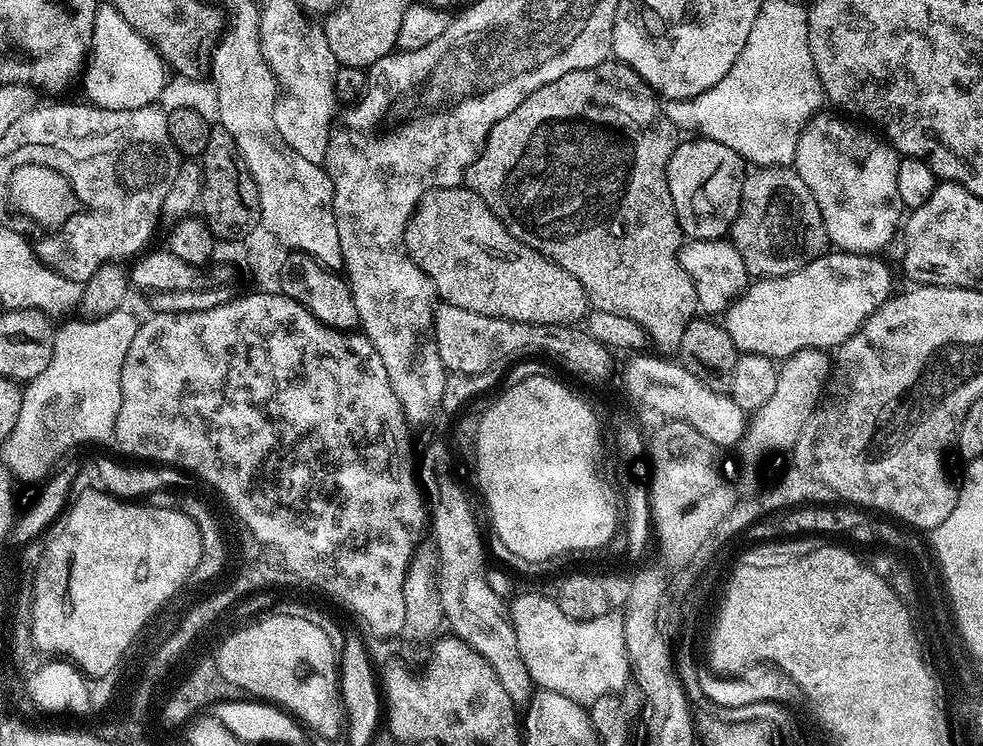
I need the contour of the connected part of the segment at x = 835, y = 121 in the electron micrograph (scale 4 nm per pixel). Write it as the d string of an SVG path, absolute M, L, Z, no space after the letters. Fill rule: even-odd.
M828 110L821 111L802 130L796 147L794 171L806 186L810 186L828 239L839 251L883 253L902 224L902 205L898 198L898 162L901 157L887 139L871 136L856 125L859 123L835 115L831 116Z

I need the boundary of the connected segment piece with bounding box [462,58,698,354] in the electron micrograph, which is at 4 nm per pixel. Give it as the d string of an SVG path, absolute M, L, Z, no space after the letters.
M615 58L603 60L598 66L586 70L574 70L562 74L562 78L554 78L554 82L546 82L546 86L538 86L534 94L530 94L502 122L498 122L490 130L484 147L474 158L472 165L464 172L463 187L474 190L492 208L493 214L510 230L515 240L530 246L535 252L541 252L554 261L562 270L574 274L588 295L589 305L595 310L606 310L614 314L622 314L626 318L634 318L638 326L648 331L649 339L660 346L659 351L672 354L682 342L682 334L686 334L686 326L698 312L694 282L690 282L690 274L682 270L680 261L680 245L682 233L680 223L674 210L674 198L670 198L668 185L668 163L678 143L678 129L664 112L663 103L654 95L650 85L639 76L628 64L621 64Z

